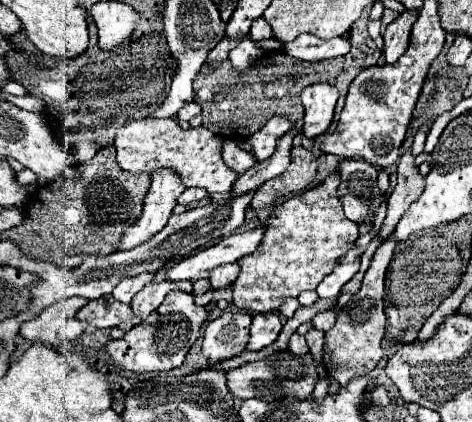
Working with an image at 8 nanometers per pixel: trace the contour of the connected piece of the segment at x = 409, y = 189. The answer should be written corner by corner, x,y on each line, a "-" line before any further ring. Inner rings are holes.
408,149
400,157
396,173
398,173
398,183
388,199
388,213
386,213
386,219
380,227
378,245
394,235
394,229
396,229
400,217
404,215
404,211
420,197
420,191
424,191
424,177
420,175
418,165
414,163
412,149

